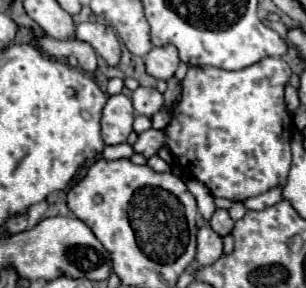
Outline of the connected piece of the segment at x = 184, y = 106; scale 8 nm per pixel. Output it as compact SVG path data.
M264 58L248 68L242 68L242 70L234 70L234 72L228 72L228 70L222 70L222 68L214 68L214 66L198 66L198 68L188 68L188 74L184 76L184 80L180 82L182 86L182 96L180 100L176 102L176 106L172 108L172 120L170 124L164 128L164 130L154 130L150 128L148 132L142 132L138 136L138 142L134 144L134 152L136 154L142 154L146 158L154 156L162 146L168 146L170 152L180 160L180 166L182 168L188 168L190 166L190 174L200 180L202 184L208 186L208 190L212 192L212 196L222 196L222 198L228 198L232 202L242 202L250 196L258 196L270 188L276 188L276 186L284 186L286 184L286 178L288 178L288 168L290 168L290 114L284 106L284 86L288 84L288 78L290 78L290 66L282 60L282 58Z

